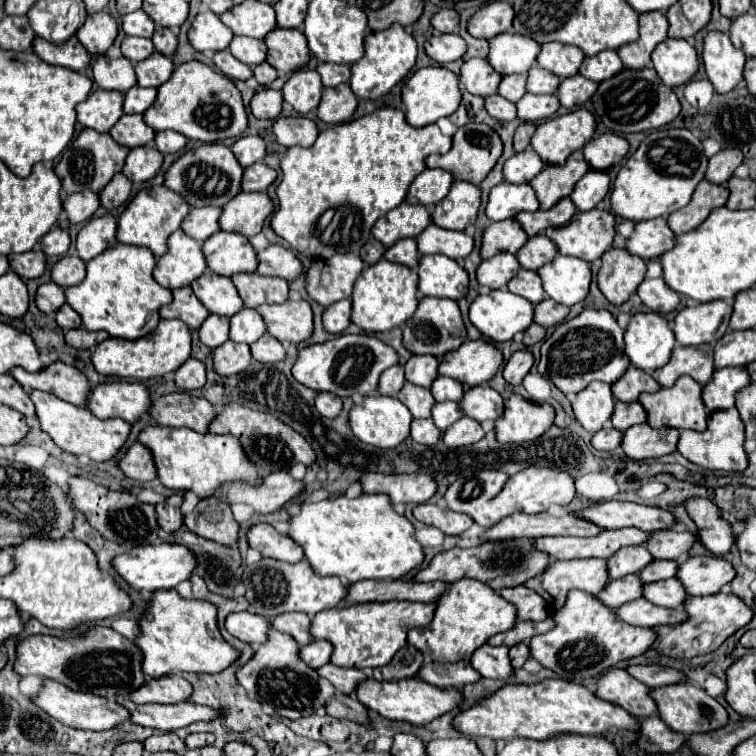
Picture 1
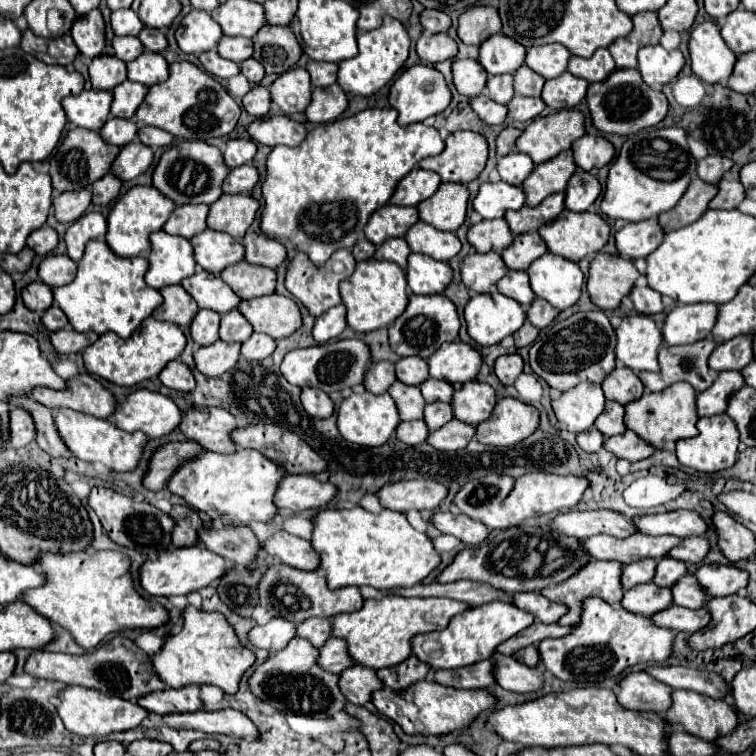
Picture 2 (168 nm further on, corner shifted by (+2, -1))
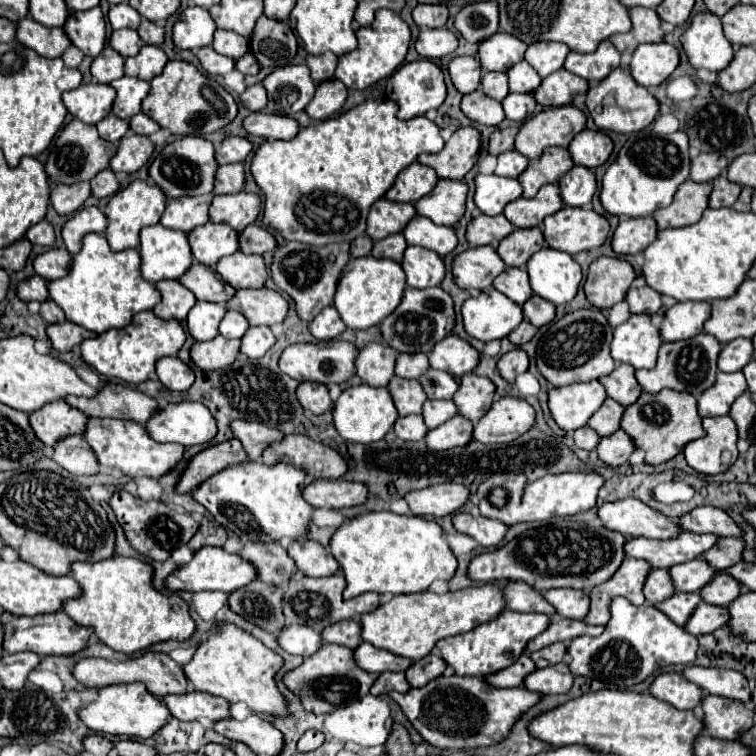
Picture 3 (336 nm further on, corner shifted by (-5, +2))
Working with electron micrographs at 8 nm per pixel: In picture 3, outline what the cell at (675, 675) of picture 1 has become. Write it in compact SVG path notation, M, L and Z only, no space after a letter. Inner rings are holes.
M688 666L684 676L698 684L706 694L732 698L740 702L750 700L750 686L742 672L734 670L720 670L720 668L702 668L702 666Z

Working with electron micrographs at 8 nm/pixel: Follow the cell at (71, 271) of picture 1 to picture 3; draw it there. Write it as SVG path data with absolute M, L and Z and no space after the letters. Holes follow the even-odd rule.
M52 248L44 254L38 254L32 262L34 270L38 276L42 276L46 282L62 278L68 270L70 270L70 252L66 252L66 248Z

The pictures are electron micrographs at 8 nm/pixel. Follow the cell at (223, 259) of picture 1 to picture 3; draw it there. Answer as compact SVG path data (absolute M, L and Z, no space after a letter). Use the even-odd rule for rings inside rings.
M206 222L204 226L188 232L188 242L192 248L192 256L200 264L210 268L214 268L222 256L238 250L238 234L230 226L214 222Z

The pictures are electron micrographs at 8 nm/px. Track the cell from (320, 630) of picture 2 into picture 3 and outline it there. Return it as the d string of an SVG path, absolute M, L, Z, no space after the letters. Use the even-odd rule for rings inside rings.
M342 620L338 624L332 624L330 628L324 628L322 638L324 642L334 642L354 650L362 642L360 634L362 634L362 624L358 620Z

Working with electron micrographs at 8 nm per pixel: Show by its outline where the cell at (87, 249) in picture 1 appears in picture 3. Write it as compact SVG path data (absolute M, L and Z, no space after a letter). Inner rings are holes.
M96 206L80 208L62 228L62 240L70 254L78 252L82 246L82 236L88 232L102 234L106 230L106 216Z

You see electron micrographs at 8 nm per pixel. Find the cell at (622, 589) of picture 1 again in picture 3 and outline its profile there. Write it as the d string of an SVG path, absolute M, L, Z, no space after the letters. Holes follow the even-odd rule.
M676 592L670 600L666 600L666 604L658 604L656 608L660 608L670 620L674 620L678 626L684 626L688 622L688 618L692 616L694 608L700 604L700 596L698 594L684 594L684 592Z

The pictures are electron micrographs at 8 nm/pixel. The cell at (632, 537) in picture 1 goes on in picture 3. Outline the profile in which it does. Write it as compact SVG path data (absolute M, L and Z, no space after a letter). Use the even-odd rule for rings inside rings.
M682 532L674 540L650 540L650 538L630 538L626 542L626 556L650 560L654 568L672 568L714 548L718 542L716 534L694 534Z

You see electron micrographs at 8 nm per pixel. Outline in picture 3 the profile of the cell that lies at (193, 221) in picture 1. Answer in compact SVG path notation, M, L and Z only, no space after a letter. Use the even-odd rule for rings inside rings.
M200 194L200 196L182 196L168 200L168 206L160 218L160 224L166 228L190 232L196 226L202 226L208 222L208 208L210 208L210 194Z

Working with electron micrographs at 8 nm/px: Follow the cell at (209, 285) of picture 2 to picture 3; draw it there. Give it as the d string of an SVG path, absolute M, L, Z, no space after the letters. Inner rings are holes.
M194 262L180 278L178 278L198 300L220 302L226 304L234 296L234 288L226 284L216 270L206 268L204 264Z

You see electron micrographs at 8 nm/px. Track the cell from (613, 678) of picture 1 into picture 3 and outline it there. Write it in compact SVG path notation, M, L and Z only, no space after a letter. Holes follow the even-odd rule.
M666 672L656 676L656 680L650 686L650 694L658 700L672 704L678 710L690 710L700 706L704 690L686 680L682 674Z

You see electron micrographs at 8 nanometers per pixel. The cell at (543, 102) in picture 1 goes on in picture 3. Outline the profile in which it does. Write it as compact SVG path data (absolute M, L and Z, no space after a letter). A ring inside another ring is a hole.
M508 94L502 100L502 108L504 108L504 114L508 120L522 122L534 112L536 100L532 94Z

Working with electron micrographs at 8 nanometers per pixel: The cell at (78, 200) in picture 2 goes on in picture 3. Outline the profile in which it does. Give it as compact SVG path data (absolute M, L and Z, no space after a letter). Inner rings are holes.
M56 184L50 192L50 202L58 214L74 214L90 196L90 184Z

